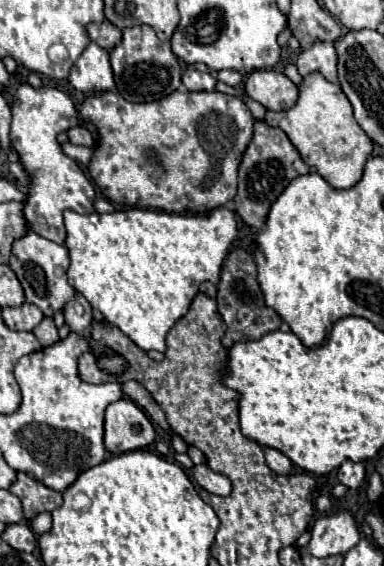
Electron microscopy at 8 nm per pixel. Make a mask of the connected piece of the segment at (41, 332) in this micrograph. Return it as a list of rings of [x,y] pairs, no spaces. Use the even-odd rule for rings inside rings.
[[[47,316],[39,322],[39,326],[35,326],[33,334],[39,338],[39,342],[41,342],[43,346],[51,346],[51,344],[55,344],[55,342],[59,340],[57,326],[55,326],[53,318],[47,318]]]

